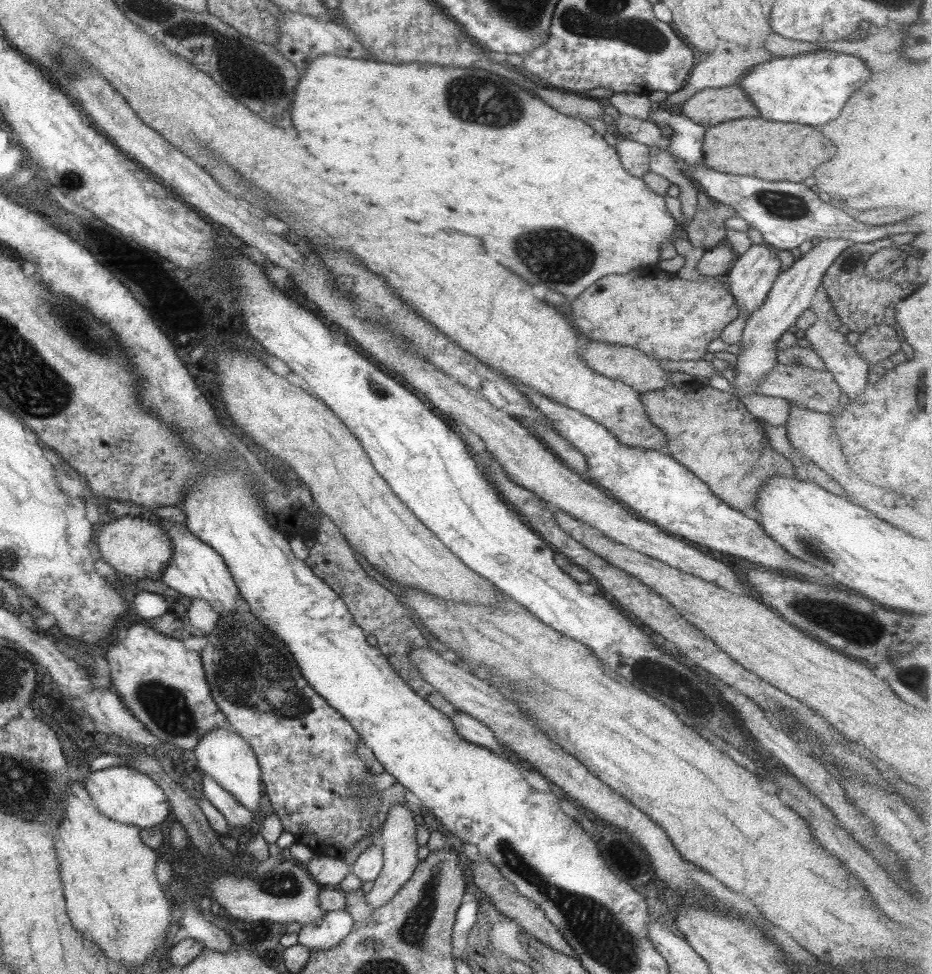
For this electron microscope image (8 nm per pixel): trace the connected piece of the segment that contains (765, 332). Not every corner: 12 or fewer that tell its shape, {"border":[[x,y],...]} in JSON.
{"border":[[821,238],[775,278],[746,318],[730,392],[751,394],[775,343],[810,309],[852,243]]}

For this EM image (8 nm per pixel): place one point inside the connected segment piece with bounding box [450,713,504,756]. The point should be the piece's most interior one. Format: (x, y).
(469, 729)

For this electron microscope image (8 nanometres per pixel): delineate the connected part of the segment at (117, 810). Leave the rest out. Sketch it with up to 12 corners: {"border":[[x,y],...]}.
{"border":[[89,772],[83,787],[109,820],[155,827],[170,811],[145,774]]}

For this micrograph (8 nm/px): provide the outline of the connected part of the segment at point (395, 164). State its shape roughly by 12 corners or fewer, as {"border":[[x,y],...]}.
{"border":[[313,58],[289,116],[575,299],[681,234],[615,148],[505,78]]}

